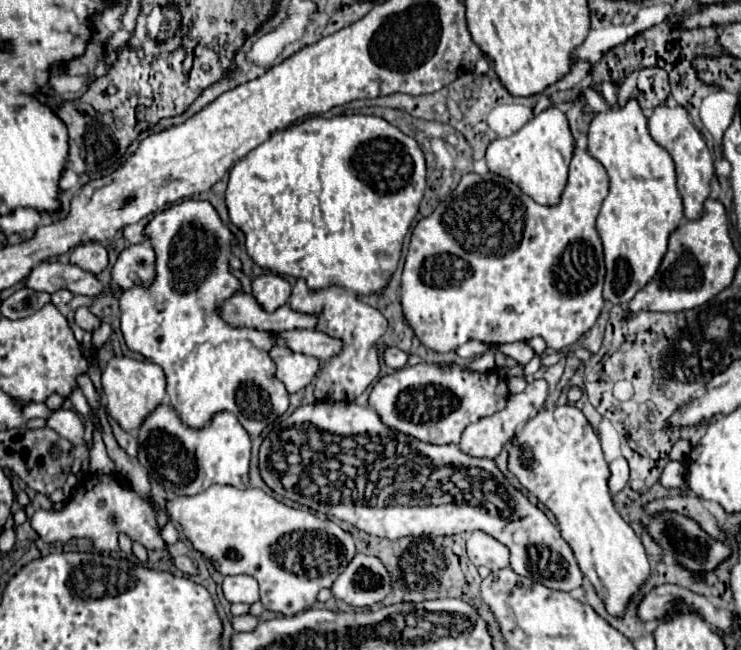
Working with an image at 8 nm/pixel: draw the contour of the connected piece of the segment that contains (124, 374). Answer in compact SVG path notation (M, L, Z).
M111 358L101 376L103 392L107 394L107 412L125 432L131 432L143 424L143 420L167 398L167 380L163 370L153 362L139 362L133 358Z

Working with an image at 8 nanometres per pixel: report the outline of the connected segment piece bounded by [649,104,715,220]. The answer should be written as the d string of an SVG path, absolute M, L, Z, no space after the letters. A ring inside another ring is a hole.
M657 106L653 110L653 116L649 118L649 134L651 138L665 148L673 162L675 162L675 172L677 172L677 188L683 198L683 212L685 218L689 220L699 220L703 216L703 202L709 198L711 192L711 180L715 178L715 162L711 152L707 150L707 144L701 136L701 132L693 126L689 120L689 114L681 106Z

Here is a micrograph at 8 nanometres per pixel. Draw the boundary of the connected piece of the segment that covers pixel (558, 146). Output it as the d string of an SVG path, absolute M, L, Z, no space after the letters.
M549 108L529 120L519 132L509 138L497 138L487 148L487 166L491 172L517 184L523 194L531 196L537 204L555 206L567 186L567 172L571 156L575 154L575 138L569 130L567 118L559 108Z

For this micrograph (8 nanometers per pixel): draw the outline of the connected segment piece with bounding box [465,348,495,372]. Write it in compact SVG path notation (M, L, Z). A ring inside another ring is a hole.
M489 348L483 356L475 358L473 362L467 362L465 368L469 368L469 370L477 370L477 372L489 372L489 370L495 368L495 358L493 358L493 354L495 354L495 348Z

